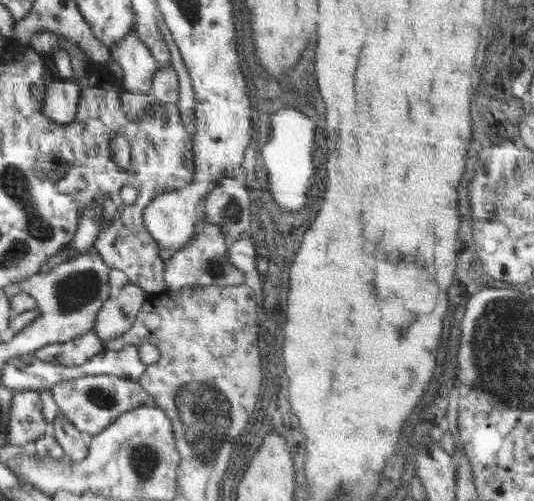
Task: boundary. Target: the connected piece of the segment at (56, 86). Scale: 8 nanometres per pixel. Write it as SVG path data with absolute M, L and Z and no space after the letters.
M48 60L44 62L44 66L43 82L46 84L47 96L43 102L43 115L58 124L70 123L77 111L80 88L73 80L54 81L54 62Z

